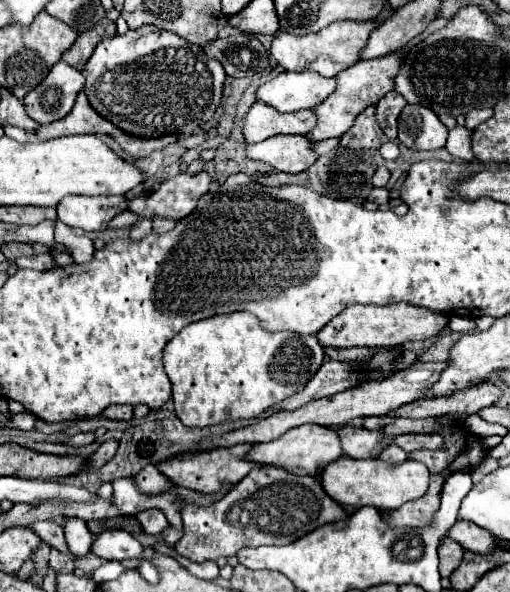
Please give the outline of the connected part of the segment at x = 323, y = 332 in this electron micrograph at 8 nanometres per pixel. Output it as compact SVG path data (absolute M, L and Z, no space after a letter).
M405 302L389 304L389 306L353 304L353 306L347 306L341 314L337 314L331 322L327 322L315 336L325 348L327 346L331 348L353 348L353 346L391 348L391 346L401 346L407 340L427 340L439 334L445 326L447 326L445 314L437 314L419 306L409 306Z

